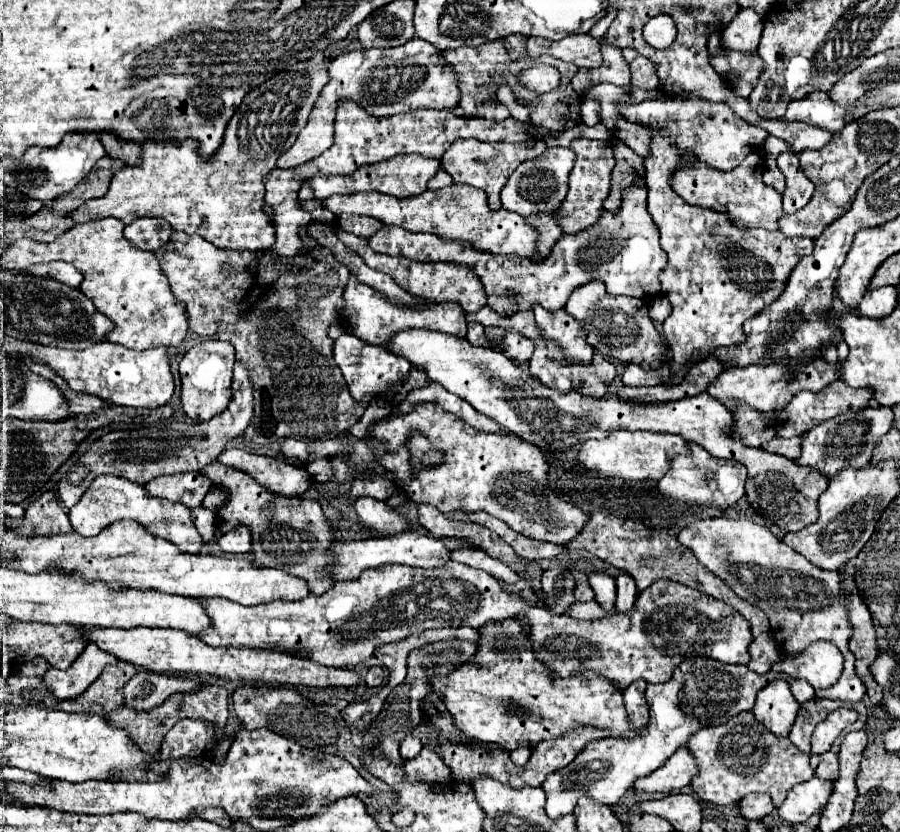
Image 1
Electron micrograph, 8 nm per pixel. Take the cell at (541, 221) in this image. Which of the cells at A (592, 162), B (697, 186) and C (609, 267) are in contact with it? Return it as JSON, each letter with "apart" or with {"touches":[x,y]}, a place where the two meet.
{"A":{"touches":[558,222]},"B":"apart","C":{"touches":[549,253]}}

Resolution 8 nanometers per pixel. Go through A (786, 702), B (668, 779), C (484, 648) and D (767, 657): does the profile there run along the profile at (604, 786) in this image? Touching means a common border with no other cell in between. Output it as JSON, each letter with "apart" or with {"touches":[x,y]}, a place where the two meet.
{"A":{"touches":[756,697]},"B":{"touches":[656,768]},"C":{"touches":[624,737]},"D":{"touches":[753,670]}}

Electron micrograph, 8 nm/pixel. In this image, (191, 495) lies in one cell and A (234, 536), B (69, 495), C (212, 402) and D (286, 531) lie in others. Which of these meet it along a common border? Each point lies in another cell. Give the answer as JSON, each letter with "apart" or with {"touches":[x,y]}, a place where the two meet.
{"A":"apart","B":{"touches":[172,473]},"C":"apart","D":{"touches":[207,477]}}

